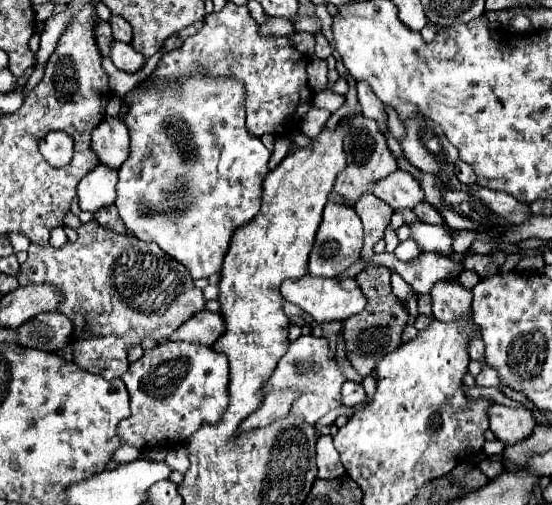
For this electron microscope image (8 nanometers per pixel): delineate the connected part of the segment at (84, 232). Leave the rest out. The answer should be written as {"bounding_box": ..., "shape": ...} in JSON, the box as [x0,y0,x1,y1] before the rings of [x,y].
{"bounding_box":[17,221,207,381],"shape":[[[89,221],[81,225],[79,239],[75,243],[69,241],[61,249],[55,249],[51,245],[45,247],[31,245],[29,259],[21,265],[17,279],[19,285],[51,283],[61,289],[65,301],[61,303],[59,309],[75,325],[73,359],[81,369],[99,373],[107,381],[117,379],[127,371],[125,351],[129,345],[139,343],[141,337],[151,337],[151,339],[169,337],[177,327],[181,327],[181,323],[191,319],[197,311],[203,311],[207,305],[203,291],[193,285],[189,271],[173,257],[169,257],[165,251],[161,251],[155,243],[141,241],[133,235],[121,235],[109,231],[107,227],[101,227],[97,221]]]}

